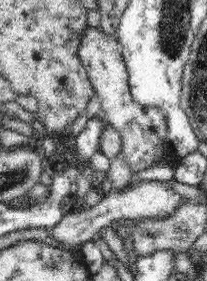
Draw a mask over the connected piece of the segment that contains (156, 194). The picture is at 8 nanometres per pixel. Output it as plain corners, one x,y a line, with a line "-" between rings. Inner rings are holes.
134,181
126,190
122,192
111,191
101,200
99,205
89,208
89,211
79,212
73,209
65,210
59,223
47,227
51,234
51,239
59,245
61,250
73,249
77,245
82,245
86,241
93,240
95,234
104,226
113,224
113,221
119,219
121,222
127,219
139,219
139,217
165,217
169,216
175,209
182,204
180,195
175,194
171,189
166,189
164,185
154,182
137,185

